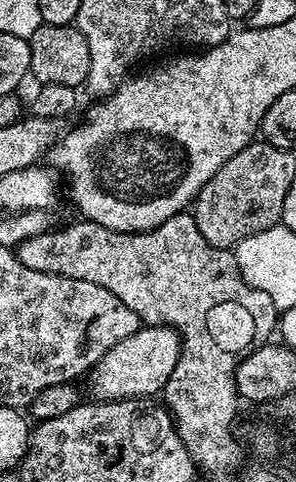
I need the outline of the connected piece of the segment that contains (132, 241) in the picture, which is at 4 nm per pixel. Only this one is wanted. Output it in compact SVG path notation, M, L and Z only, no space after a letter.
M190 213L168 217L168 221L150 231L113 231L89 221L79 222L63 231L51 229L23 239L16 247L18 259L30 269L40 269L40 273L92 281L120 297L120 301L124 301L124 305L128 305L143 324L174 328L182 341L182 356L178 360L186 363L186 367L194 363L194 367L190 367L190 371L194 371L190 379L206 383L206 387L194 387L194 395L218 395L218 387L222 387L222 399L230 403L230 369L237 369L242 358L251 351L266 346L275 334L280 318L272 297L246 284L233 250L208 245L204 233L196 229L196 221Z

